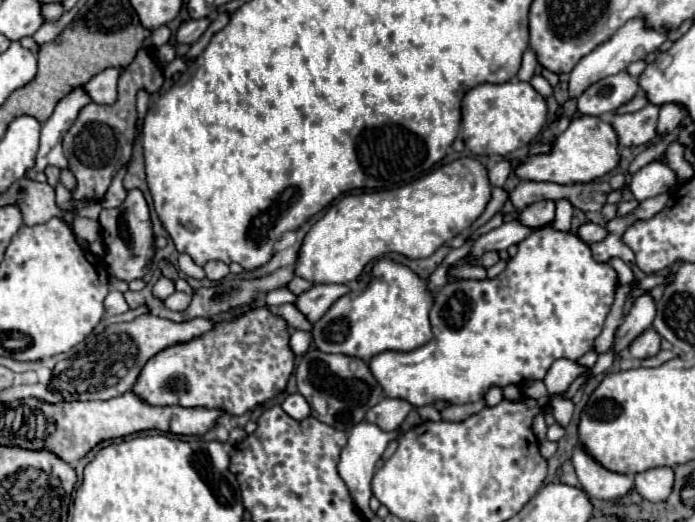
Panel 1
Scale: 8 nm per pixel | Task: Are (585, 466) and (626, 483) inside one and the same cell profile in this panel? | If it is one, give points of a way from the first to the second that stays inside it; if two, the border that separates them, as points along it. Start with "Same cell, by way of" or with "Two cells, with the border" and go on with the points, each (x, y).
Same cell, by way of (606, 474)

